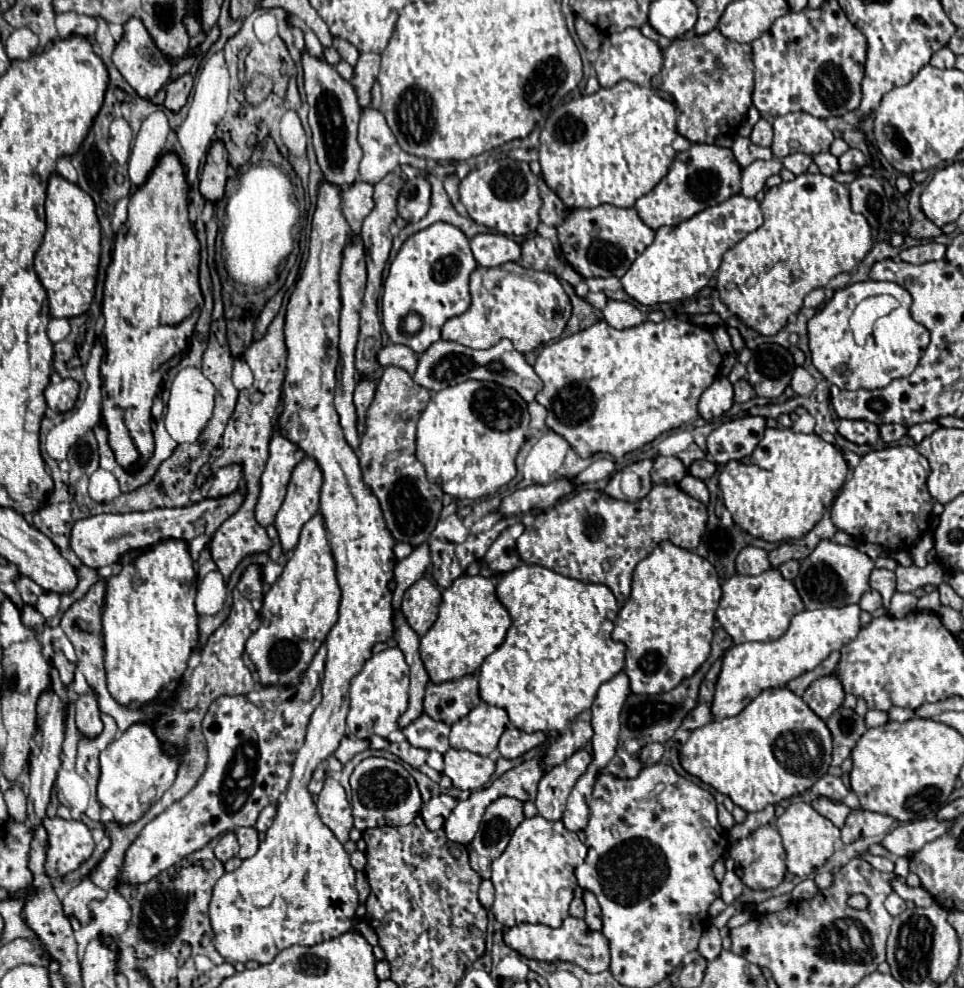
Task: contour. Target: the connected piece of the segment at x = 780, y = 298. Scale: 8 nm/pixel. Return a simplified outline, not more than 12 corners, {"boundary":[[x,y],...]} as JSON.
{"boundary":[[803,173],[717,271],[727,309],[777,335],[873,247],[849,189]]}

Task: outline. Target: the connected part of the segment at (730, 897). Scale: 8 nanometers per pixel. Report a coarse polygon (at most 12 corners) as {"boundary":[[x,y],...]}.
{"boundary":[[733,871],[721,881],[721,899],[727,905],[735,903],[745,885]]}

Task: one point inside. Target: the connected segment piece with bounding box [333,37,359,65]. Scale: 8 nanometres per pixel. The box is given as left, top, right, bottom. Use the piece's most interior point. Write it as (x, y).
(344, 48)

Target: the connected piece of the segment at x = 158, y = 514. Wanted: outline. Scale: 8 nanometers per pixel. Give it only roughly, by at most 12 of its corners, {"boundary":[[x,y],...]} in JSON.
{"boundary":[[243,491],[189,507],[93,515],[71,549],[101,569],[165,539],[189,543],[239,509]]}

